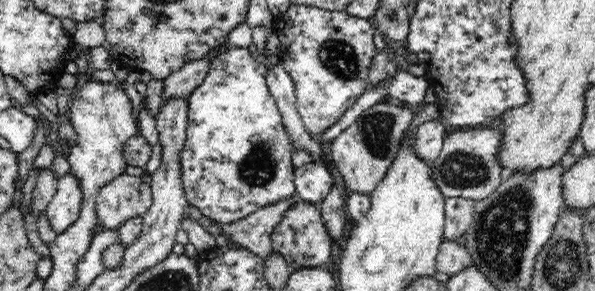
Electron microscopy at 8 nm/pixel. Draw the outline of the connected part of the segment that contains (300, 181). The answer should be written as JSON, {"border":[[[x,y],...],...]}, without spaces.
{"border":[[[313,161],[294,169],[296,193],[301,200],[320,202],[333,186],[331,171],[323,161]]]}

